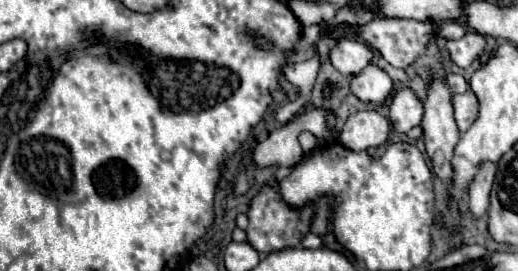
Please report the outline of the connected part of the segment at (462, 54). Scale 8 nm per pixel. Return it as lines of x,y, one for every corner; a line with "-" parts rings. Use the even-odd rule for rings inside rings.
467,32
461,40
447,40
447,52
457,66
473,64
479,54
485,50
485,36
477,32

